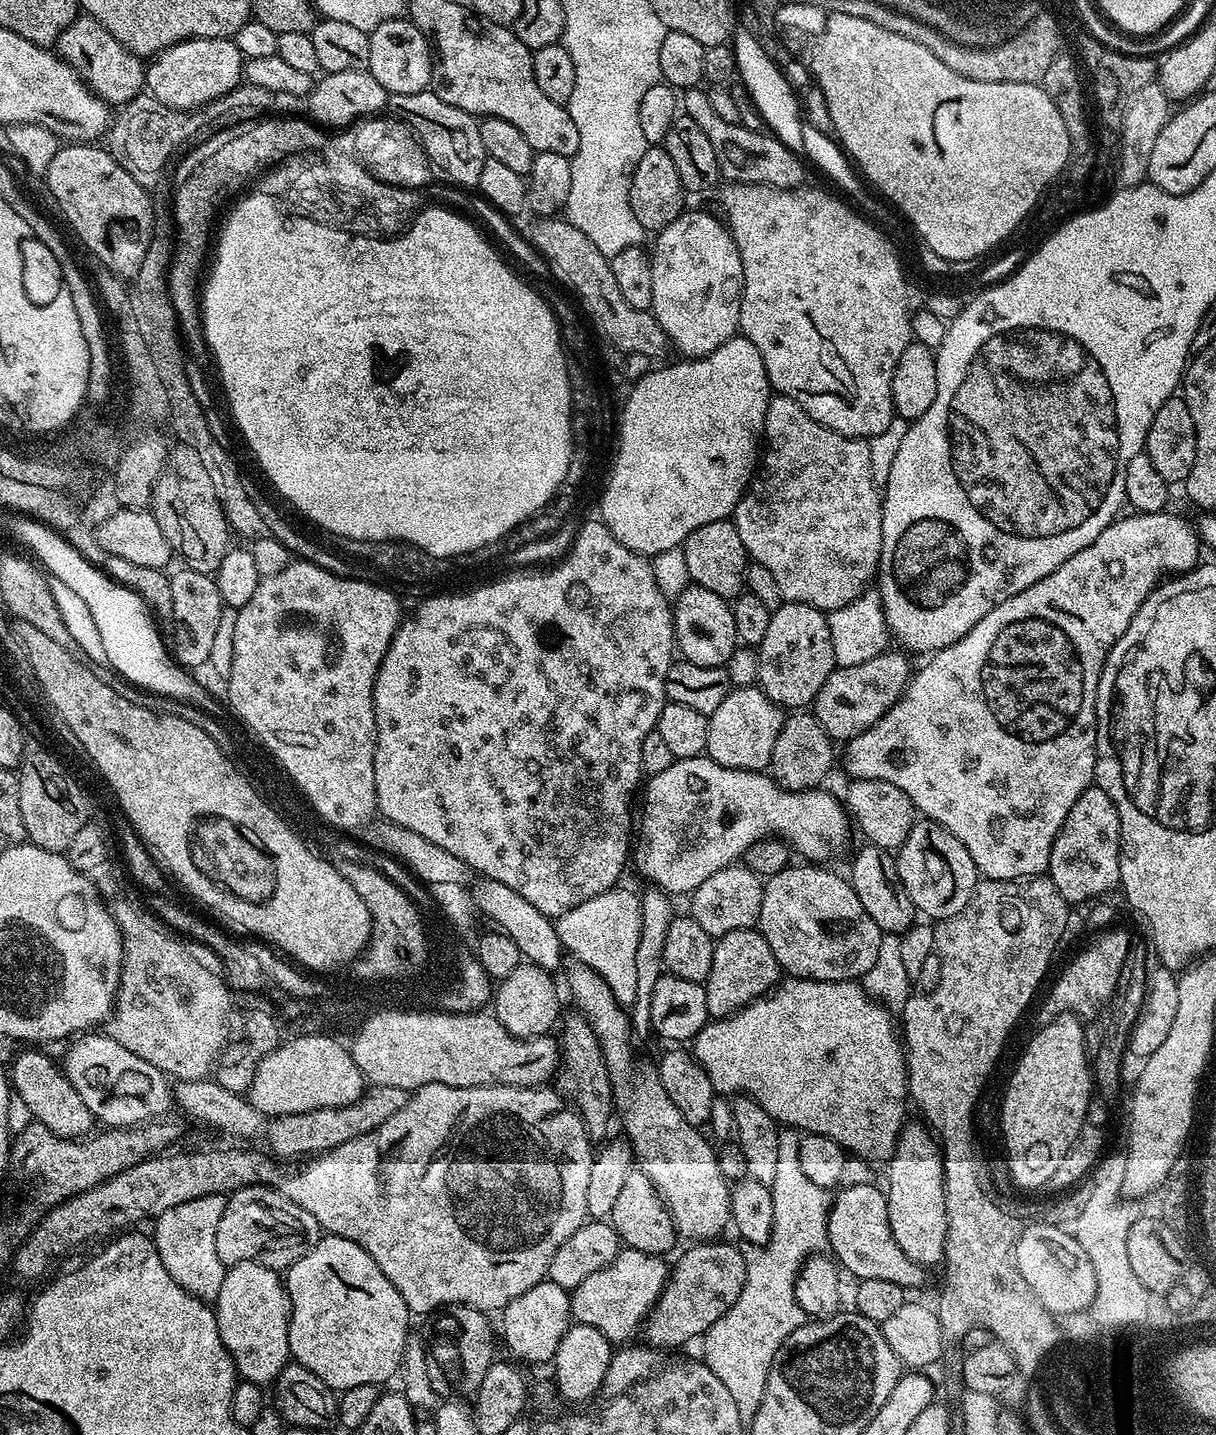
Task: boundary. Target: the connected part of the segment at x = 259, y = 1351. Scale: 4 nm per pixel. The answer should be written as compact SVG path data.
M256 1260L231 1265L224 1273L222 1290L214 1301L218 1330L226 1350L243 1379L261 1386L271 1385L290 1363L288 1318L290 1301L281 1273Z

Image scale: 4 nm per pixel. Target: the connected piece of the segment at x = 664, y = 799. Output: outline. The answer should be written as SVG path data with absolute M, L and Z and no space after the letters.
M707 755L691 756L685 760L675 760L666 770L662 770L658 774L654 774L643 785L642 796L644 792L644 813L638 816L638 840L640 836L640 868L649 876L651 883L668 894L674 892L684 892L691 894L698 886L702 886L702 882L706 882L706 878L710 878L710 874L714 874L718 870L727 868L729 864L739 861L745 850L752 845L755 840L762 840L768 837L776 837L790 845L791 851L796 852L808 862L828 862L832 856L832 848L840 848L844 844L844 839L848 836L848 824L850 828L850 817L846 811L845 805L839 799L836 800L828 792L820 792L819 787L810 788L800 792L792 792L786 788L780 787L771 775L765 774L763 771L748 772L745 768L723 768L718 762L714 762Z

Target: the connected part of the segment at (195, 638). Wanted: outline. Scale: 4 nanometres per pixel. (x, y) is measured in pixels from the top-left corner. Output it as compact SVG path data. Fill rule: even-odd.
M184 566L184 569L181 570L181 572L172 572L170 576L170 598L172 599L172 614L170 617L171 623L176 623L176 652L174 648L174 656L177 661L185 669L193 670L192 668L196 668L199 666L199 664L202 664L202 666L208 664L208 655L210 654L210 649L214 646L214 634L218 634L218 622L222 618L222 614L225 610L225 603L224 599L220 597L220 591L218 590L218 586L216 585L215 579L209 573L206 572L197 572L195 568L191 566Z

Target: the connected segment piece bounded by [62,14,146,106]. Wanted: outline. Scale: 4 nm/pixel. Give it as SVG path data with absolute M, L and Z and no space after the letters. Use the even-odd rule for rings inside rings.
M77 15L69 28L65 28L62 44L70 51L77 52L88 63L88 72L94 76L94 82L91 81L90 87L102 100L114 106L124 106L141 94L146 84L145 61L135 56L111 30L100 23L95 15Z

